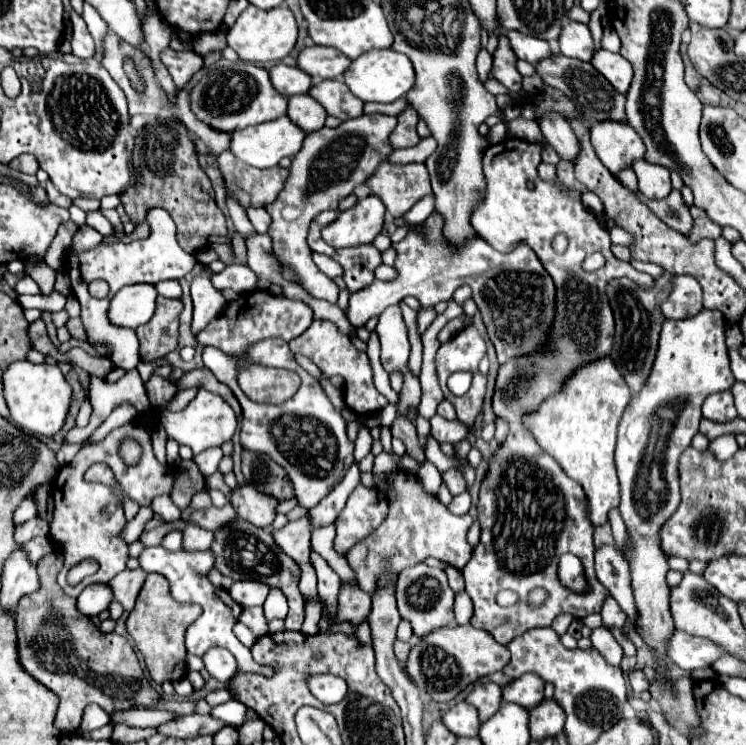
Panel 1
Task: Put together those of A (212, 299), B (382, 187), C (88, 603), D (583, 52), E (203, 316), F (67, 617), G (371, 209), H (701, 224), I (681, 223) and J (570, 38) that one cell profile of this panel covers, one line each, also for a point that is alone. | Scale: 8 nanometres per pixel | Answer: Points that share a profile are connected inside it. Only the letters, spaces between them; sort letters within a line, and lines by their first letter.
A E
B
C
D J
F
G
H
I

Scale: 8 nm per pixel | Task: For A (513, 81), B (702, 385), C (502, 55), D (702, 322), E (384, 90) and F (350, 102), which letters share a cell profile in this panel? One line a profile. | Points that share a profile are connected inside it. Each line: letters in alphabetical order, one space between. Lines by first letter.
A C
B D
E
F

